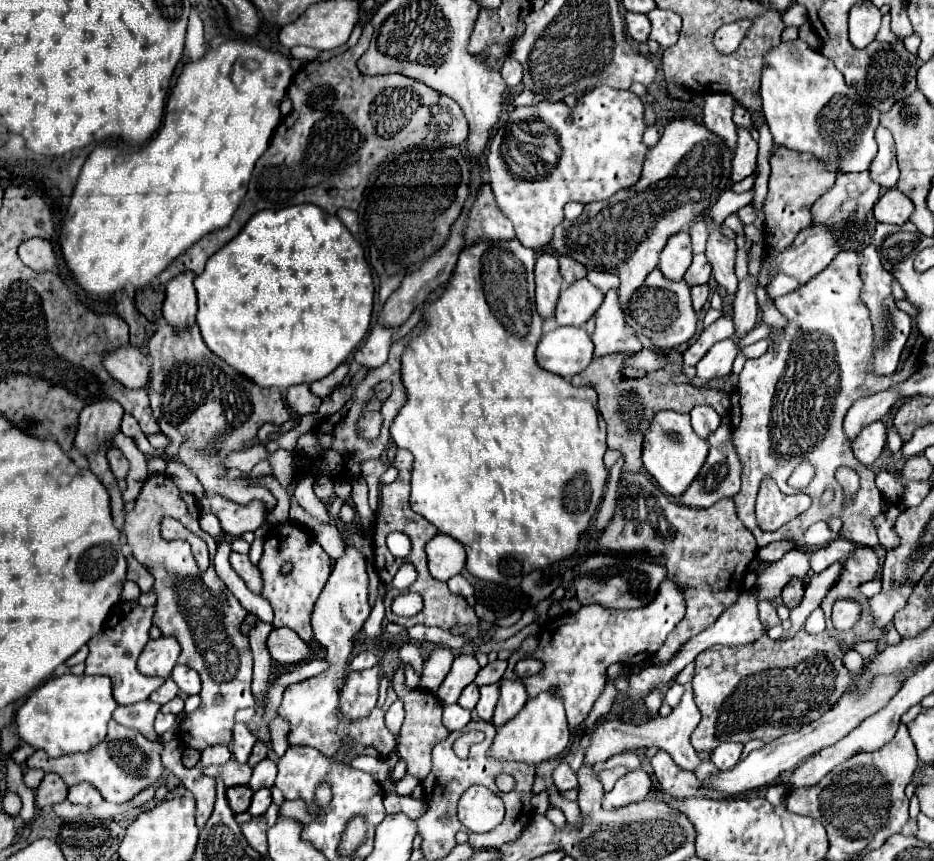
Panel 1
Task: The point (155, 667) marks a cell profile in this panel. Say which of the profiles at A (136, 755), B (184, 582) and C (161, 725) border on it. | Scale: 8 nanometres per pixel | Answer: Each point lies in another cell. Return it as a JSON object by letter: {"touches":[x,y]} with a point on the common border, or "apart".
{"A":"apart","B":{"touches":[177,642]},"C":"apart"}

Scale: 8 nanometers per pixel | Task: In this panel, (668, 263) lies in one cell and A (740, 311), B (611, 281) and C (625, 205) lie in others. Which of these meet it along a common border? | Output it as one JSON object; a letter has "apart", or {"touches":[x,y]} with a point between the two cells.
{"A":"apart","B":"apart","C":{"touches":[666,244]}}

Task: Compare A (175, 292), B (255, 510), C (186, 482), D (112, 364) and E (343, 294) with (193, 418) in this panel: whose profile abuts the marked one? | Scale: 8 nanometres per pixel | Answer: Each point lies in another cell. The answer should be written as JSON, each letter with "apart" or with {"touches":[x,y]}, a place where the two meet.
{"A":{"touches":[174,326]},"B":{"touches":[240,503]},"C":{"touches":[189,470]},"D":{"touches":[150,367]},"E":{"touches":[232,366]}}

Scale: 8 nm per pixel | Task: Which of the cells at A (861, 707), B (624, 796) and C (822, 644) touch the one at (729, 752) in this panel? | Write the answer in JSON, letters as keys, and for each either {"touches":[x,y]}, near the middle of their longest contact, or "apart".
{"A":{"touches":[730,768]},"B":"apart","C":{"touches":[727,741]}}

